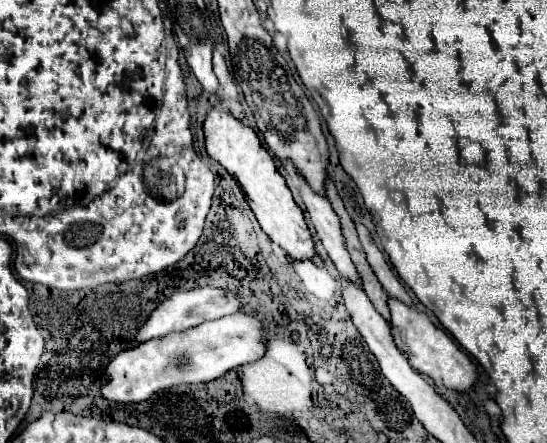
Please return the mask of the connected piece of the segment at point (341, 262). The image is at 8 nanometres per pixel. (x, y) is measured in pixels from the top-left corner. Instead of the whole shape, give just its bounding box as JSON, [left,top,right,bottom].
[302,181,362,287]

